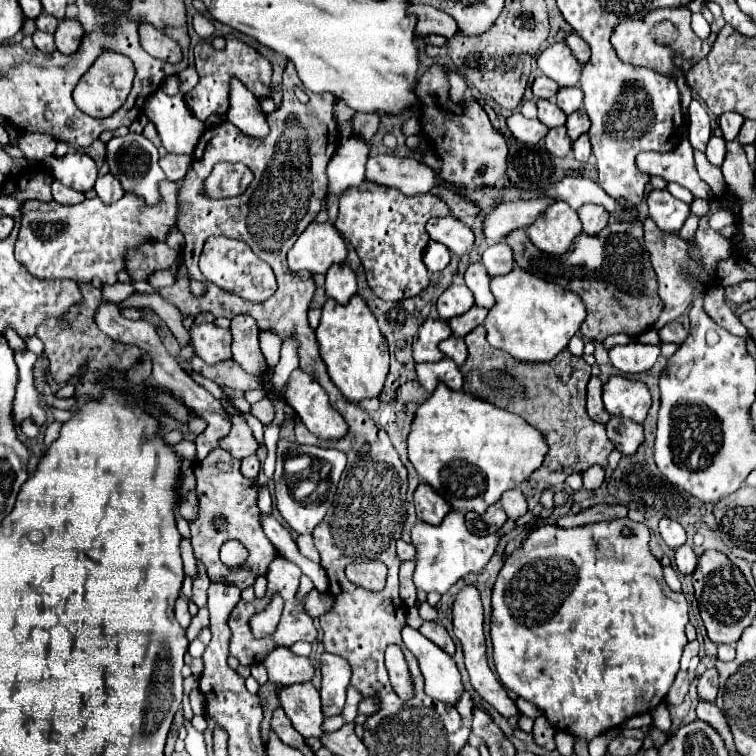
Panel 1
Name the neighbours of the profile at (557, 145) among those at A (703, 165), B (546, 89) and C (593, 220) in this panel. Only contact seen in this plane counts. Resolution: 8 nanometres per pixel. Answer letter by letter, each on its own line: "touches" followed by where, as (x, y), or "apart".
A: apart
B: apart
C: apart

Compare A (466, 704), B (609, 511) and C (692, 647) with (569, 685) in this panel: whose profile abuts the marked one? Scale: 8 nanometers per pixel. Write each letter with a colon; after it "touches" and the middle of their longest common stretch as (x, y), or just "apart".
A: apart
B: touches (590, 523)
C: touches (681, 655)

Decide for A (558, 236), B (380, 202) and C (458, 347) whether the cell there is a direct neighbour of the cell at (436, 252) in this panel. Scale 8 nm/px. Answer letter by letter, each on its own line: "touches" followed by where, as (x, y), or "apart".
A: apart
B: touches (422, 258)
C: apart

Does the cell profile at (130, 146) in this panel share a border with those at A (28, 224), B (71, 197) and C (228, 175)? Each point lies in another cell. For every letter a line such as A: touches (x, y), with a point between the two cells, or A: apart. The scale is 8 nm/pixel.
A: touches (143, 200)
B: apart
C: apart

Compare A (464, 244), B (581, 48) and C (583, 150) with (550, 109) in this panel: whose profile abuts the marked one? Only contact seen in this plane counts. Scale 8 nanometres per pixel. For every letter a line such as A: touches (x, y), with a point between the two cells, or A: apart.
A: apart
B: apart
C: apart

